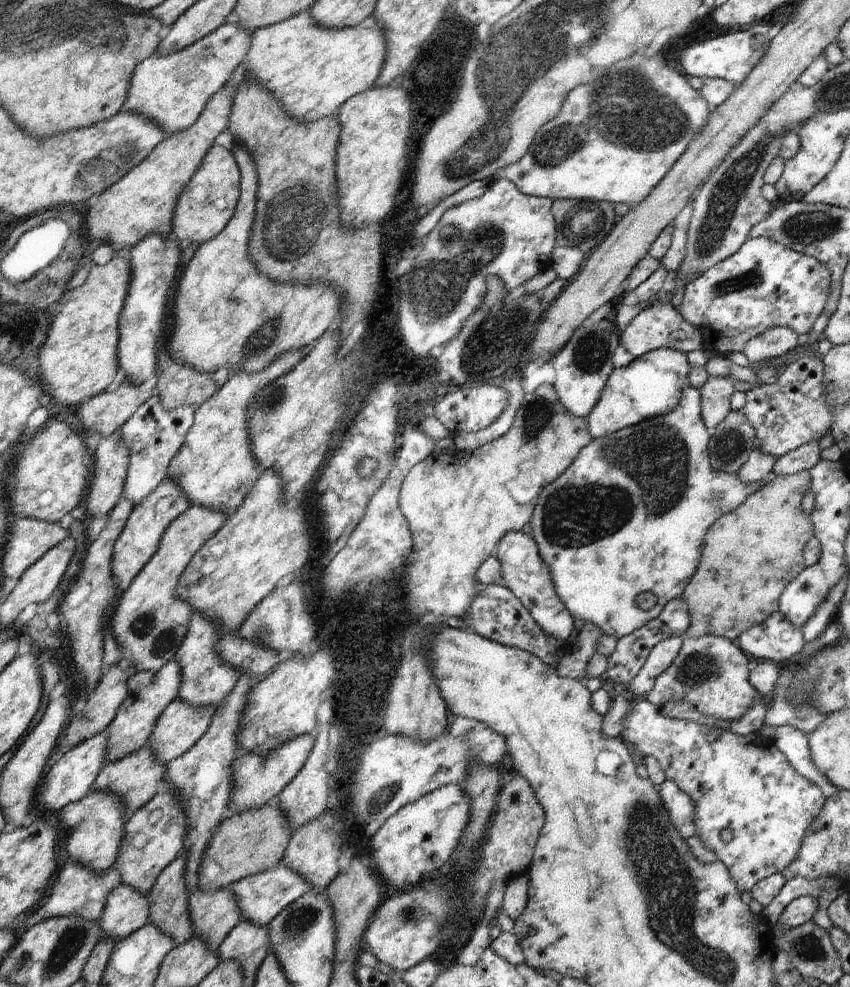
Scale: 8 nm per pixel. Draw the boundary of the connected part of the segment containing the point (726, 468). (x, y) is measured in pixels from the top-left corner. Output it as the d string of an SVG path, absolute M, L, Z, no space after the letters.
M731 411L710 433L709 462L716 471L736 475L755 448L754 428L740 411Z

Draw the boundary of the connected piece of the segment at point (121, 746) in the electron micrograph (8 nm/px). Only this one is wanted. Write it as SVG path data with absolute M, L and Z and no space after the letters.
M171 659L158 671L141 671L131 676L127 681L128 695L122 702L114 721L104 730L107 733L105 764L120 761L146 745L153 735L158 718L177 698L181 683L180 664L175 659Z

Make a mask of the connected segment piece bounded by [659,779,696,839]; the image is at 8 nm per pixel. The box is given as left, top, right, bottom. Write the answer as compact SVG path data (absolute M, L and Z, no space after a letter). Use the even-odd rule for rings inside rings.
M667 779L660 788L660 799L664 807L669 811L668 815L675 828L680 832L684 839L688 839L696 835L695 815L694 815L694 802L690 796L683 792L672 780Z

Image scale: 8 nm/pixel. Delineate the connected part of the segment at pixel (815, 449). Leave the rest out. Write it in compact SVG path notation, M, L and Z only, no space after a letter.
M809 441L797 450L778 457L773 467L776 475L794 475L801 471L810 471L821 460L819 441Z

